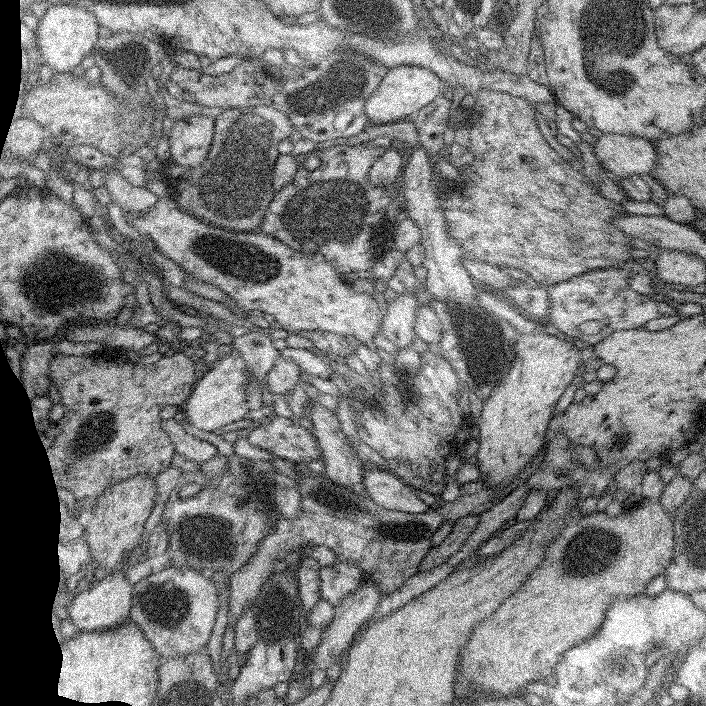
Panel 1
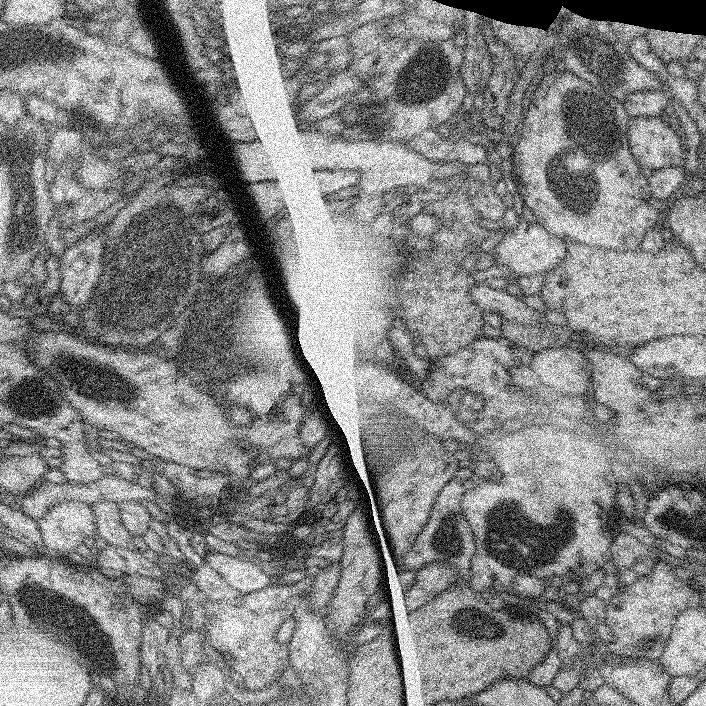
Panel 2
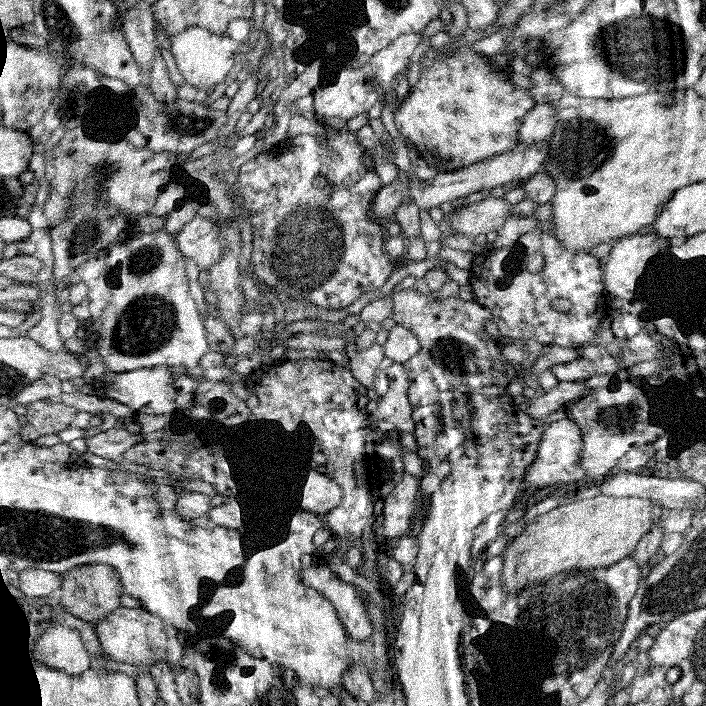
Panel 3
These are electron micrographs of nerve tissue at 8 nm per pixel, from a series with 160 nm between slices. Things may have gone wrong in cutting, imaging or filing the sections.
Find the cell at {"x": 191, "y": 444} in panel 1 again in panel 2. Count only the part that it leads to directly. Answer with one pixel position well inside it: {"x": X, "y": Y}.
{"x": 11, "y": 517}

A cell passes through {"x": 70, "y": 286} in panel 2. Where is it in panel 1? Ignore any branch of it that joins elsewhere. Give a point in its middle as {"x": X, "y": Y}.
{"x": 191, "y": 140}

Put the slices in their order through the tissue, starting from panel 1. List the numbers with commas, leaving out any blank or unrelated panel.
1, 2, 3

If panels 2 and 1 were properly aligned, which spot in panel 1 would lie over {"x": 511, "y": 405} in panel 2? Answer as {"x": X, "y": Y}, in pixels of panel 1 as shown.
{"x": 648, "y": 314}

